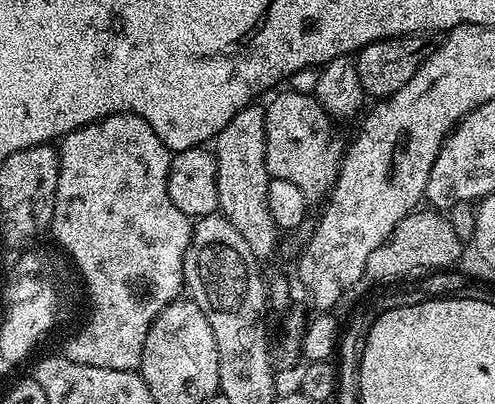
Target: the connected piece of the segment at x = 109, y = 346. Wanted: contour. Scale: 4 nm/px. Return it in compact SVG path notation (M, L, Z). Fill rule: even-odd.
M130 113L111 115L70 132L59 140L58 150L60 172L50 232L56 238L55 246L71 260L75 274L84 282L89 307L88 320L62 348L62 354L82 365L135 371L152 323L164 306L181 298L185 290L184 254L192 236L193 220L170 201L168 170L172 155L158 133L142 117Z

